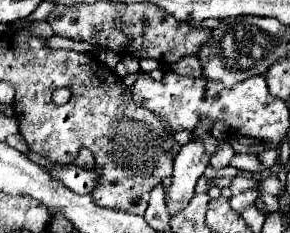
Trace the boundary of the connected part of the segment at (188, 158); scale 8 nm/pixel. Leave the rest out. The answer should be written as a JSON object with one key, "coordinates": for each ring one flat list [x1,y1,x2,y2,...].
{"coordinates":[[188,142,186,146,182,146,180,154,174,160,172,184,166,194,166,208,170,216,178,214,188,206,194,196,194,186,204,174,208,162,210,156,204,152,202,142]]}

